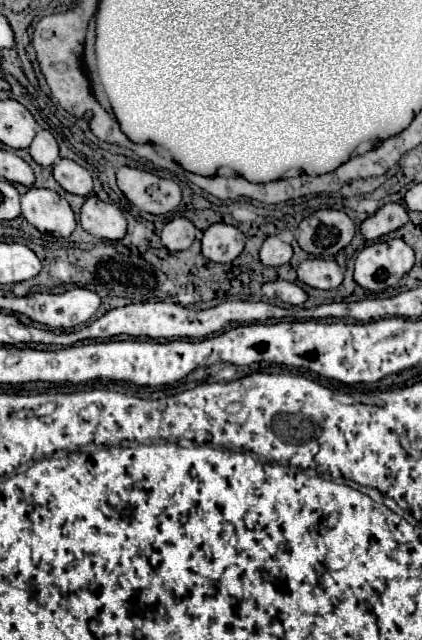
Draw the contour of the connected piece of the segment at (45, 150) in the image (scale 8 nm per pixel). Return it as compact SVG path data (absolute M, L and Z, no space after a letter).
M40 130L34 138L34 142L28 148L32 160L40 166L54 166L60 156L58 156L58 144L56 138L48 130Z

